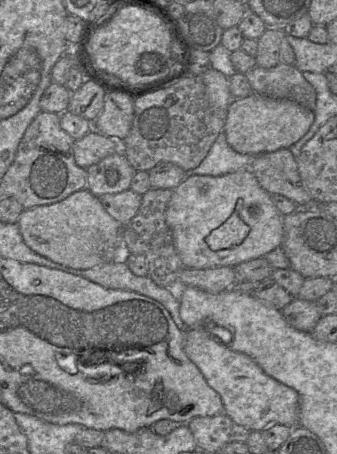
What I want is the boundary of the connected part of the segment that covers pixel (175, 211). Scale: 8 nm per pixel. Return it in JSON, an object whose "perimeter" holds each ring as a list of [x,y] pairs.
{"perimeter":[[[250,168],[221,176],[187,175],[172,190],[165,219],[184,268],[235,267],[281,247],[284,216]]]}

